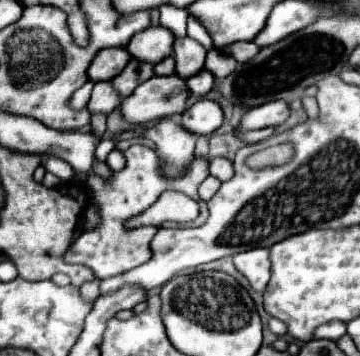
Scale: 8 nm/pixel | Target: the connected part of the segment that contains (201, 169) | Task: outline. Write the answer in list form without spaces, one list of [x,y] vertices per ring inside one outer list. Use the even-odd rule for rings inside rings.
[[[131,145],[125,151],[125,167],[121,171],[111,171],[109,179],[103,179],[95,173],[89,173],[85,187],[87,187],[87,195],[89,195],[89,203],[99,211],[99,225],[93,229],[85,229],[77,241],[71,243],[71,247],[65,253],[65,261],[67,263],[81,263],[87,265],[95,271],[95,277],[99,279],[109,279],[121,273],[127,273],[143,263],[147,263],[153,257],[151,251],[151,239],[147,237],[147,225],[141,225],[137,229],[127,229],[125,221],[131,217],[137,217],[139,213],[143,213],[145,209],[149,209],[163,191],[179,191],[185,193],[187,197],[195,199],[201,207],[199,217],[195,219],[195,225],[201,225],[207,219],[207,203],[203,199],[199,199],[197,187],[203,183],[203,179],[209,175],[209,163],[205,159],[195,159],[195,163],[191,165],[191,171],[187,171],[187,175],[183,179],[171,181],[171,179],[163,179],[157,171],[159,165],[159,157],[153,149],[145,147],[145,145]]]

